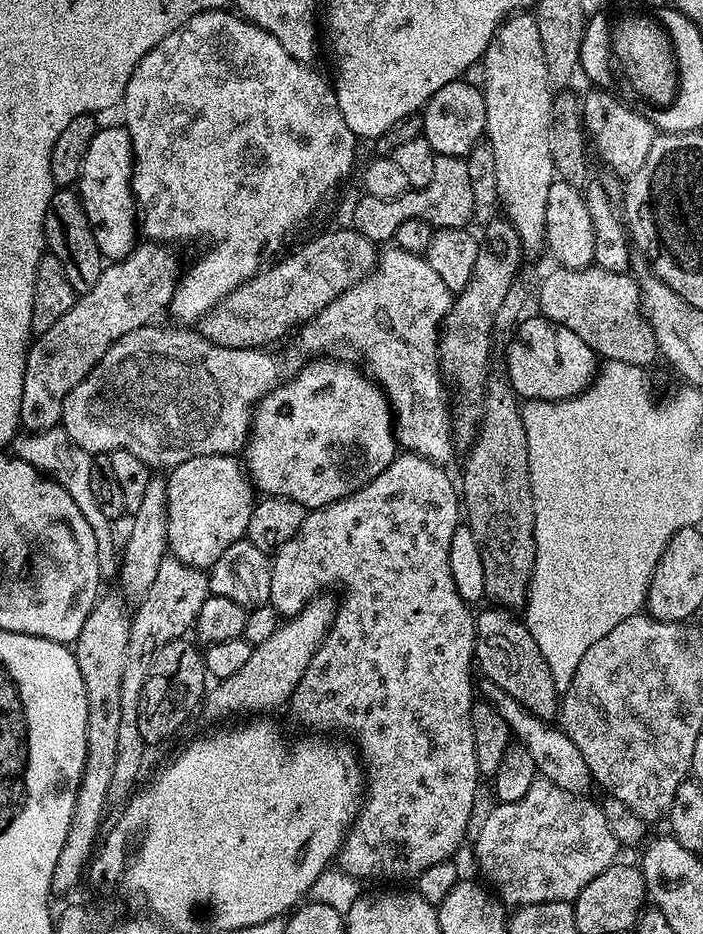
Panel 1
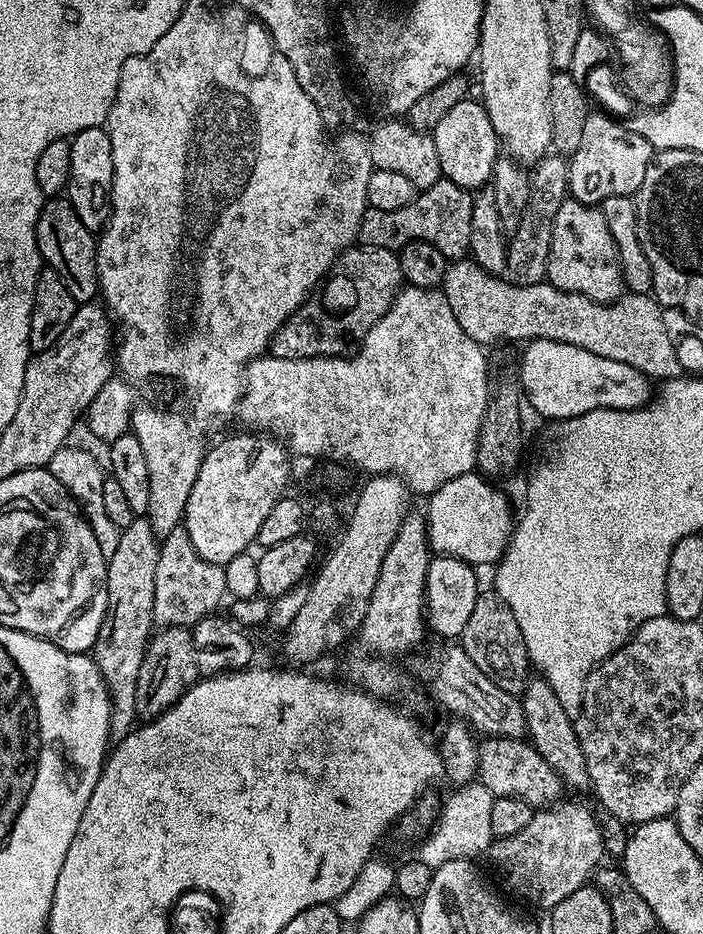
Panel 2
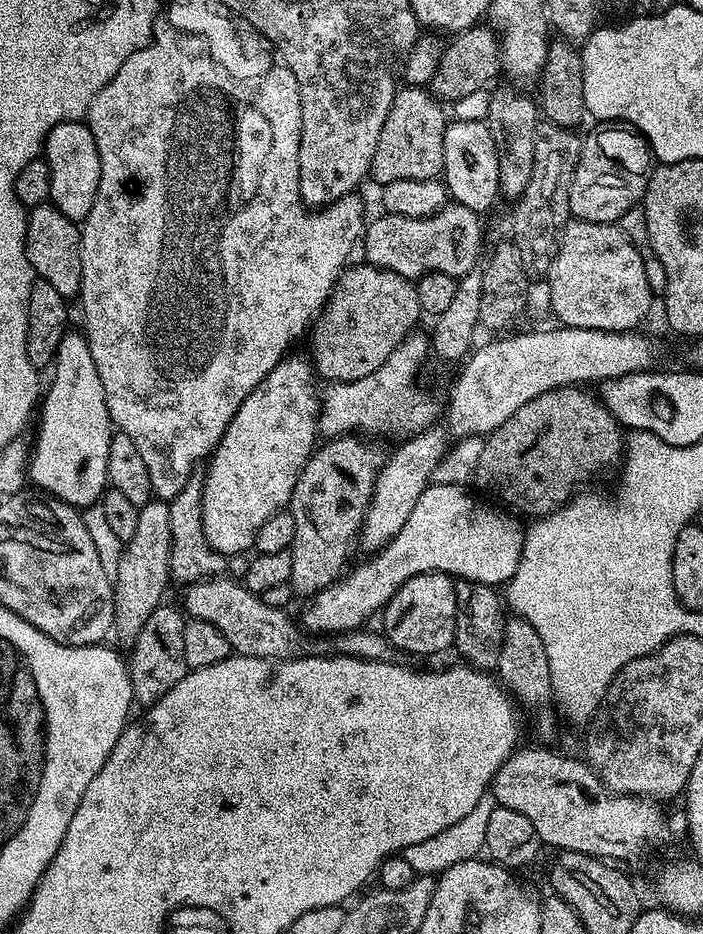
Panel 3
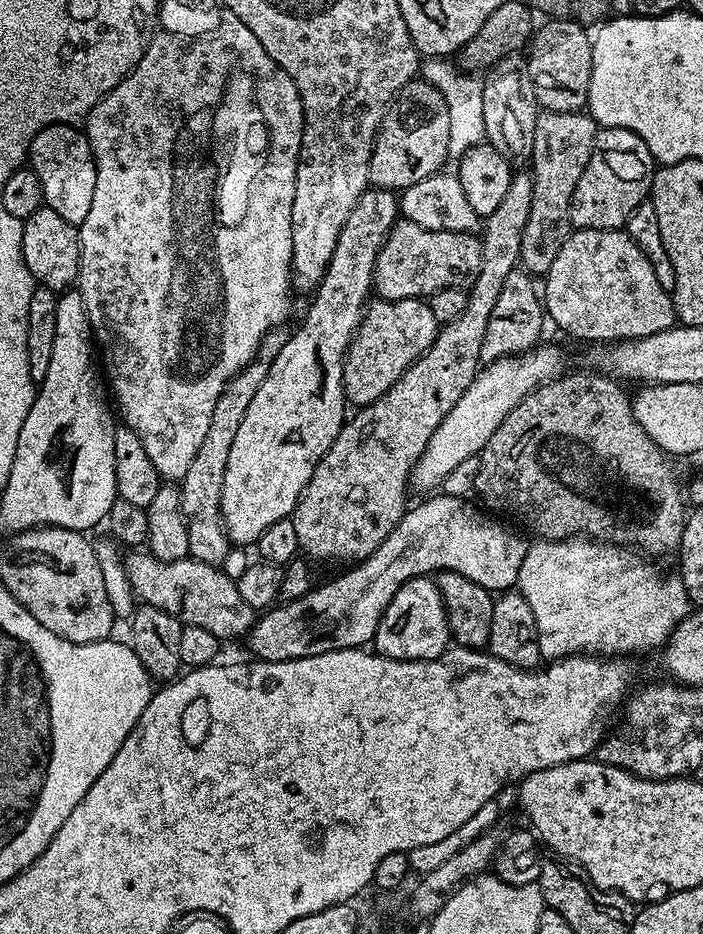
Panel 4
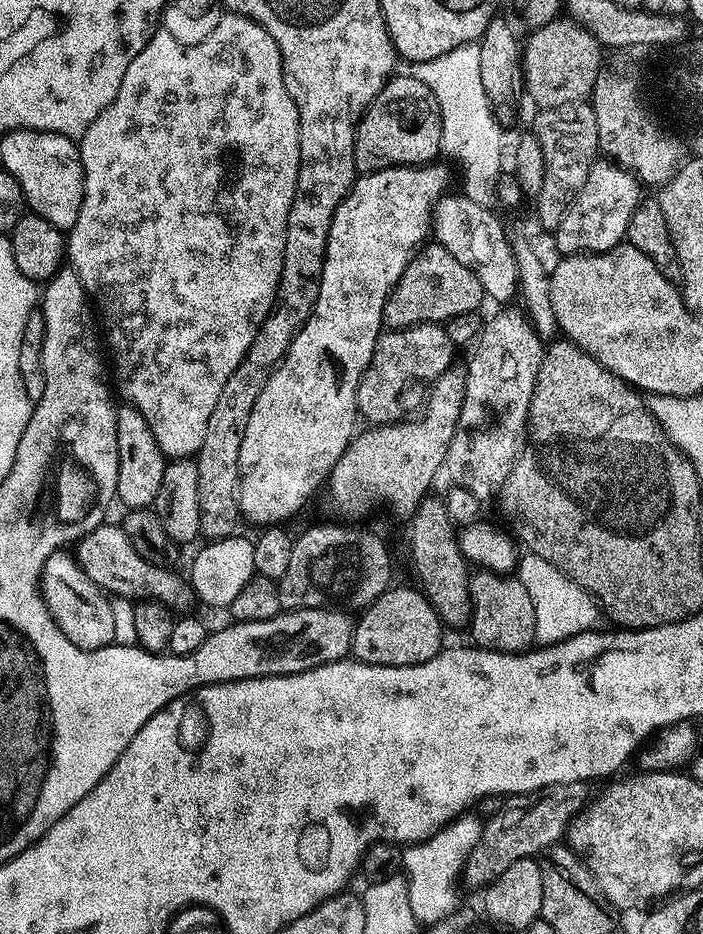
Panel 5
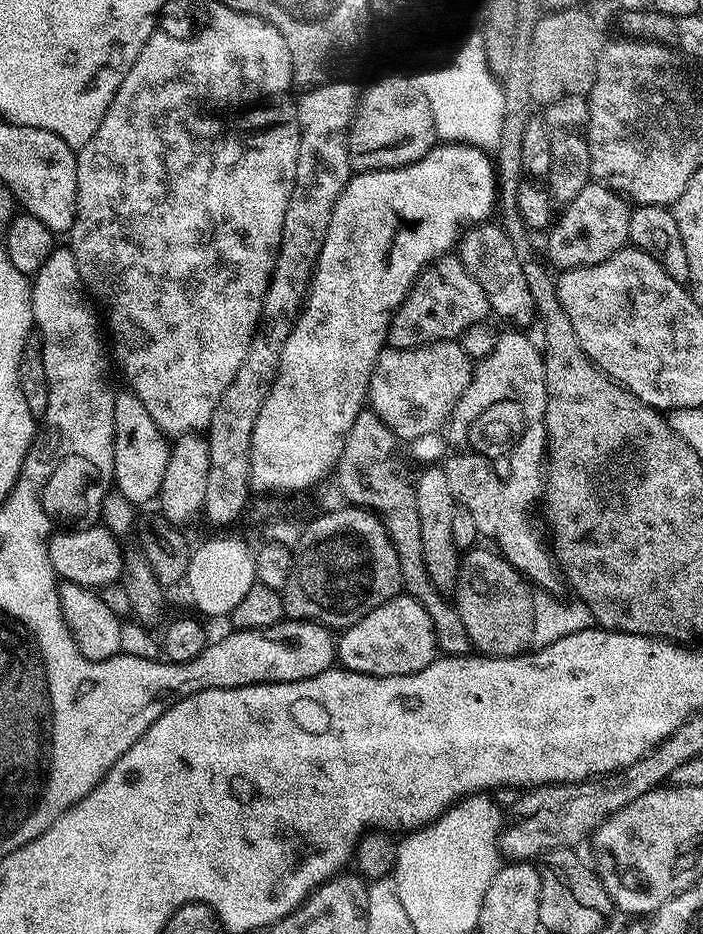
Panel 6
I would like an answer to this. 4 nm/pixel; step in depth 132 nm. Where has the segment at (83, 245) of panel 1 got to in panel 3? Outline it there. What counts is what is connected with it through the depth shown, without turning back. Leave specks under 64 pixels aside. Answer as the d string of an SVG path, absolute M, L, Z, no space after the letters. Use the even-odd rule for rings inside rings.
M39 204L28 212L28 225L24 239L26 258L30 262L33 273L39 279L50 282L58 294L65 298L76 298L80 294L82 282L82 258L80 257L80 228L77 221L66 218L52 205Z

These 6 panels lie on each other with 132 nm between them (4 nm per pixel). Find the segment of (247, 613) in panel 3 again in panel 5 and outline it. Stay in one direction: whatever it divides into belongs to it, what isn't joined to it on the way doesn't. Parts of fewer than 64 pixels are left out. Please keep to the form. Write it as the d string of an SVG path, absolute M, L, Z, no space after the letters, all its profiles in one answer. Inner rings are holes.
M105 522L97 526L94 531L78 541L74 555L82 566L86 578L90 578L90 582L94 582L112 596L127 596L135 602L155 600L169 610L188 610L191 609L188 607L194 604L191 583L185 577L183 580L178 573L171 572L171 567L142 558L142 554L138 554L134 546L130 546L130 538L126 538L119 523Z

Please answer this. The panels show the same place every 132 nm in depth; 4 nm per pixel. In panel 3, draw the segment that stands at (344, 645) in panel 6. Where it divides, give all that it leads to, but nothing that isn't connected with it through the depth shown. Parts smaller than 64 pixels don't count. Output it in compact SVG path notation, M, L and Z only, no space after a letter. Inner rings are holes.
M427 572L410 578L397 590L382 612L382 632L393 649L405 648L420 656L436 656L453 647L456 638L456 585L457 581L444 572Z

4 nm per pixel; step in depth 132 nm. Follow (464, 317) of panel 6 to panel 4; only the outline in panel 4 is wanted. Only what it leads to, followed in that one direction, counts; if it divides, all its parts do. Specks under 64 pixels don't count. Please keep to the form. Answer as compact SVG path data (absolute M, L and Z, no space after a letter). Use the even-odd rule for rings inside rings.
M397 219L372 271L374 292L382 300L429 298L444 288L467 289L482 266L480 240L471 232L426 230L414 222Z

